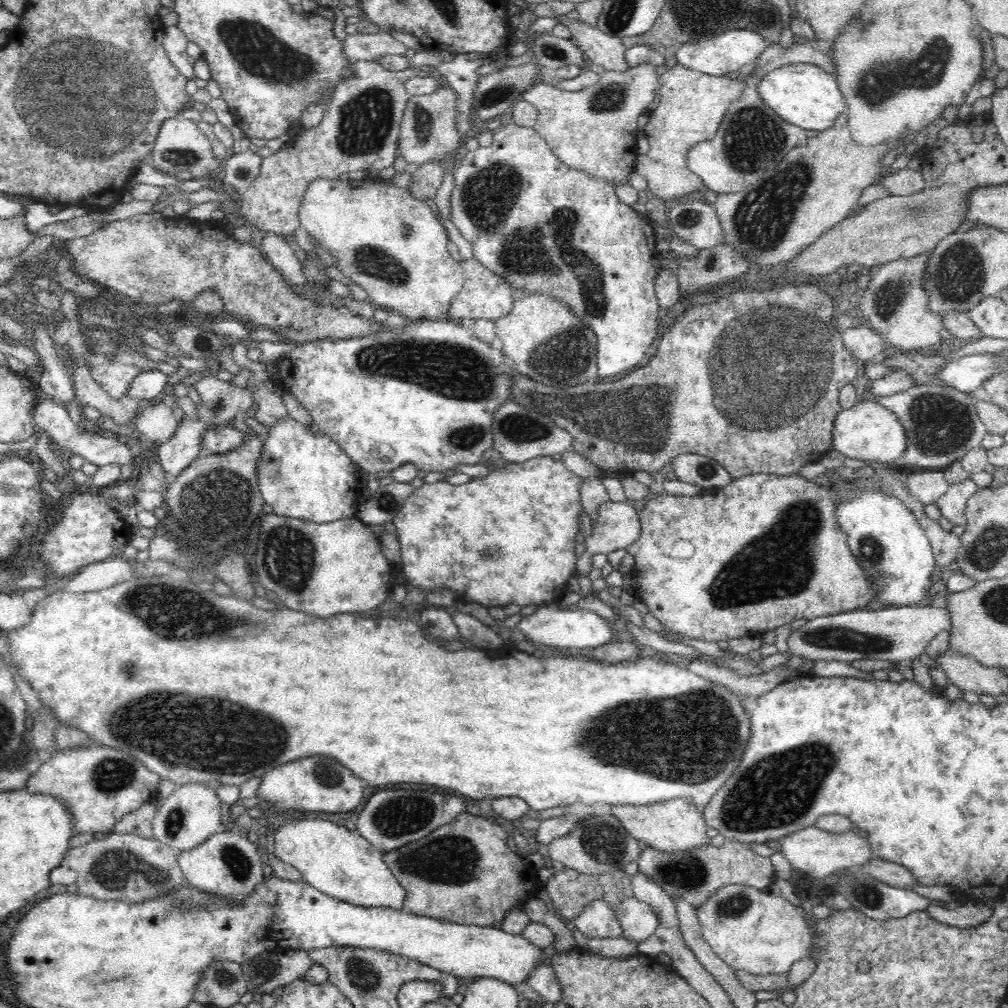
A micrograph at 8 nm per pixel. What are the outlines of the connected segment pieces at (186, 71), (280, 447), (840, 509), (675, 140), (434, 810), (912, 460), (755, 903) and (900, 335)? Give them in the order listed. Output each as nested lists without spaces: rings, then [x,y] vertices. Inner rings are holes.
[[[177,26],[168,27],[162,35],[163,48],[168,53],[172,65],[187,78],[187,81],[192,81],[195,77],[193,72],[193,63],[187,53],[189,44],[186,34]]]
[[[286,417],[269,427],[269,435],[264,442],[256,474],[260,493],[265,504],[272,507],[274,515],[316,524],[357,515],[358,495],[364,489],[358,480],[358,466],[339,444],[319,430],[319,426],[315,423],[305,426]]]
[[[850,480],[853,496],[849,500],[843,500],[842,503],[836,503],[836,517],[841,529],[848,536],[848,547],[856,561],[860,563],[862,570],[873,590],[875,590],[876,604],[889,606],[890,608],[900,608],[902,606],[918,606],[930,592],[932,588],[932,572],[937,565],[931,543],[925,535],[924,529],[920,527],[916,517],[910,513],[910,509],[900,503],[900,500],[882,493],[880,489],[866,491],[866,489],[854,489]]]
[[[678,64],[669,68],[660,75],[660,101],[658,106],[649,112],[648,127],[642,134],[646,136],[650,144],[650,150],[644,155],[637,155],[635,166],[636,171],[640,173],[648,183],[648,193],[658,201],[664,201],[666,204],[676,204],[682,200],[697,196],[697,190],[704,188],[702,179],[695,175],[686,164],[688,152],[700,142],[711,140],[728,112],[730,104],[736,102],[744,88],[746,88],[744,78],[730,80],[728,76],[709,76],[697,71],[685,68]]]
[[[404,784],[404,788],[380,790],[369,798],[358,816],[356,831],[381,853],[392,852],[404,844],[410,844],[428,836],[430,832],[434,832],[443,824],[453,822],[456,816],[465,812],[464,808],[466,808],[466,803],[461,796],[432,792],[432,788],[420,788],[420,784]]]
[[[914,384],[913,406],[892,406],[892,398],[874,398],[884,408],[893,412],[907,432],[907,447],[902,458],[902,467],[920,470],[944,470],[948,464],[981,446],[988,429],[981,422],[975,409],[976,399],[972,393],[962,392],[950,386]]]
[[[723,886],[708,896],[704,904],[695,909],[695,913],[702,937],[734,972],[766,976],[786,974],[792,964],[808,956],[813,941],[812,932],[804,921],[805,916],[801,916],[800,907],[756,886]]]
[[[931,252],[912,258],[895,260],[867,268],[870,275],[868,288],[856,302],[857,313],[865,324],[894,346],[895,352],[910,354],[934,349],[940,342],[940,330],[945,328],[942,316],[929,311],[929,294],[924,289],[924,273]]]

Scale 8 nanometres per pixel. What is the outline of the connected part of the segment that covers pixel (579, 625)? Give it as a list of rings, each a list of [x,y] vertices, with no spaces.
[[[561,603],[538,606],[534,614],[526,616],[516,626],[528,640],[538,642],[544,647],[588,649],[612,642],[616,632],[608,622],[587,609],[570,610]]]

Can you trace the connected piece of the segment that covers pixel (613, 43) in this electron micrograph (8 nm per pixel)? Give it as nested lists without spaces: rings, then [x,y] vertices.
[[[566,16],[556,17],[559,24],[568,27],[573,36],[573,42],[585,52],[590,64],[602,66],[605,72],[624,73],[629,70],[625,60],[626,48],[622,39],[602,33],[596,26],[588,25]]]

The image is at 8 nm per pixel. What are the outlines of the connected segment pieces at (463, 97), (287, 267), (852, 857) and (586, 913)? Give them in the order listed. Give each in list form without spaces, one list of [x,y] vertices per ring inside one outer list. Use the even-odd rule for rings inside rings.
[[[495,51],[494,53],[488,54],[454,54],[454,60],[452,62],[444,62],[436,66],[436,71],[440,73],[442,78],[445,78],[450,88],[457,92],[456,100],[456,129],[462,135],[466,135],[469,129],[470,123],[470,102],[473,96],[473,90],[476,88],[479,78],[477,77],[477,69],[485,63],[490,63],[496,58],[496,54],[500,52]]]
[[[267,232],[262,239],[261,247],[265,258],[280,271],[283,278],[299,290],[306,286],[308,281],[302,272],[302,259],[294,244],[286,238]]]
[[[816,825],[808,826],[808,828],[798,832],[792,832],[792,834],[784,836],[779,843],[781,844],[780,852],[792,864],[792,868],[815,878],[818,882],[828,878],[832,872],[855,865],[862,866],[862,864],[868,864],[870,860],[876,858],[873,856],[870,843],[868,843],[864,833],[856,834],[853,831],[830,833]]]
[[[603,899],[592,900],[590,904],[586,904],[584,910],[572,920],[580,932],[590,937],[608,938],[623,936],[618,917],[614,915],[612,907]]]

